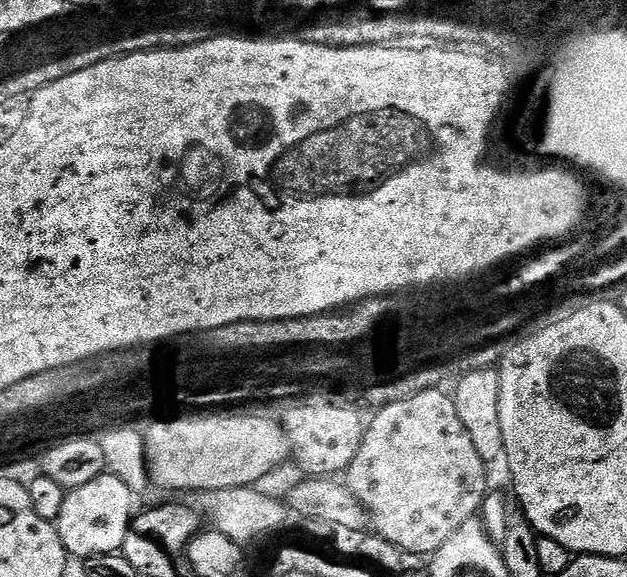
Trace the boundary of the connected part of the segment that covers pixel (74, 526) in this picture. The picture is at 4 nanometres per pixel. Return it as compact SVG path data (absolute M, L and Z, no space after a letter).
M106 471L97 479L70 490L65 503L61 503L59 517L53 523L68 554L72 558L86 559L106 553L119 553L133 520L131 500L131 488Z

